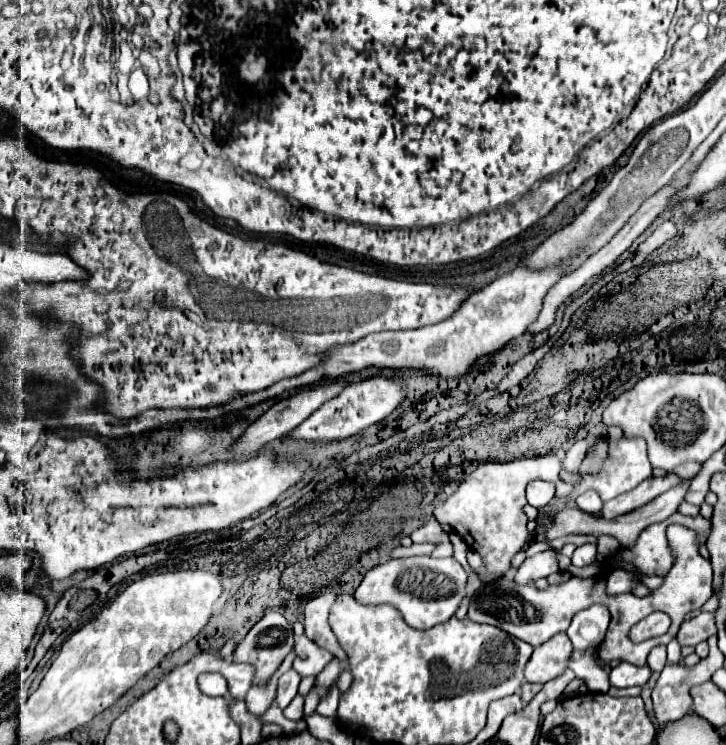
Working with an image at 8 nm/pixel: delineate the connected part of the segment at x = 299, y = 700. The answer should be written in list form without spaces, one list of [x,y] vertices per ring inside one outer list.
[[[297,694],[291,703],[283,710],[286,718],[291,720],[300,720],[304,717],[304,697]]]

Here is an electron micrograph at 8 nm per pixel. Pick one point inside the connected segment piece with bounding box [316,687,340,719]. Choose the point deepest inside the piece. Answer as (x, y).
(327, 708)

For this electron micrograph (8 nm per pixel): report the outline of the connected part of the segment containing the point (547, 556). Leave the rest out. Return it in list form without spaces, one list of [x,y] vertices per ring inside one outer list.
[[[540,553],[534,557],[528,557],[516,573],[516,583],[518,585],[530,585],[540,577],[548,577],[552,573],[558,573],[558,561],[554,553]]]

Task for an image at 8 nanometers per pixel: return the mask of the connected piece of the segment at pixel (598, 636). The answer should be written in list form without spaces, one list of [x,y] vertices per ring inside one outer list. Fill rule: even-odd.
[[[592,605],[574,615],[572,625],[568,627],[566,633],[576,651],[596,649],[604,641],[608,623],[610,623],[608,609],[604,609],[604,605]]]

